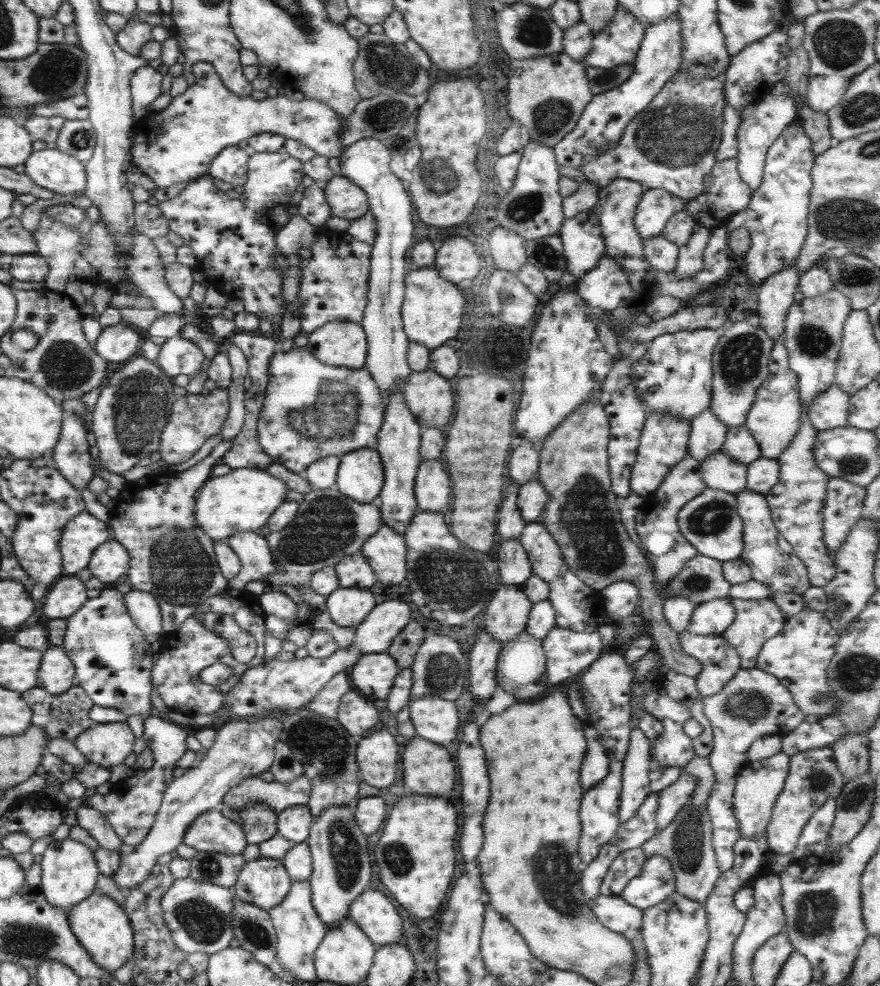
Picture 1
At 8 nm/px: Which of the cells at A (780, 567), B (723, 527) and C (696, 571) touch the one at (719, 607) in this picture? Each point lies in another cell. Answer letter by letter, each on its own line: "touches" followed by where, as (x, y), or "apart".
A: apart
B: apart
C: touches (711, 599)

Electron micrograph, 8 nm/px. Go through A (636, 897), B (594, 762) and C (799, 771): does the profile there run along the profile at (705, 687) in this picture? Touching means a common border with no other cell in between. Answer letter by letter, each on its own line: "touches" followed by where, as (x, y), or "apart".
A: apart
B: apart
C: apart

